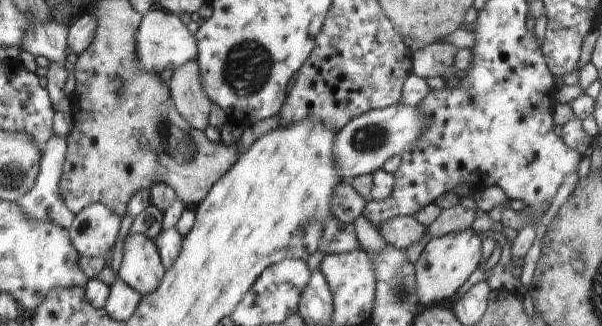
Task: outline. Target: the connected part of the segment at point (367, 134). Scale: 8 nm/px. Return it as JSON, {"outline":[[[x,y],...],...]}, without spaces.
{"outline":[[[401,101],[379,110],[370,110],[351,119],[335,135],[334,163],[342,181],[349,181],[361,175],[370,175],[383,169],[384,162],[411,148],[428,127],[427,118],[419,112],[418,106],[409,106]]]}

